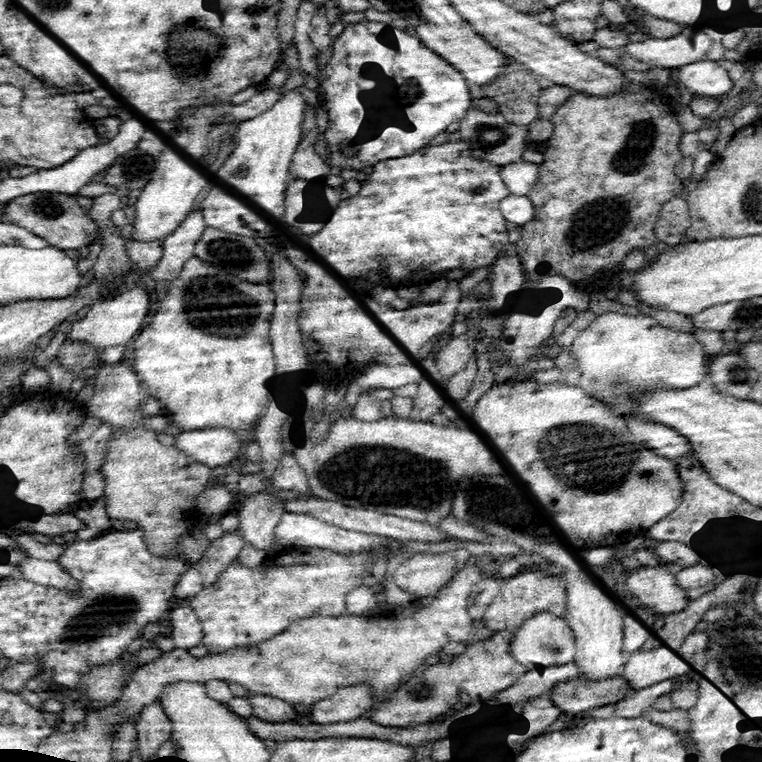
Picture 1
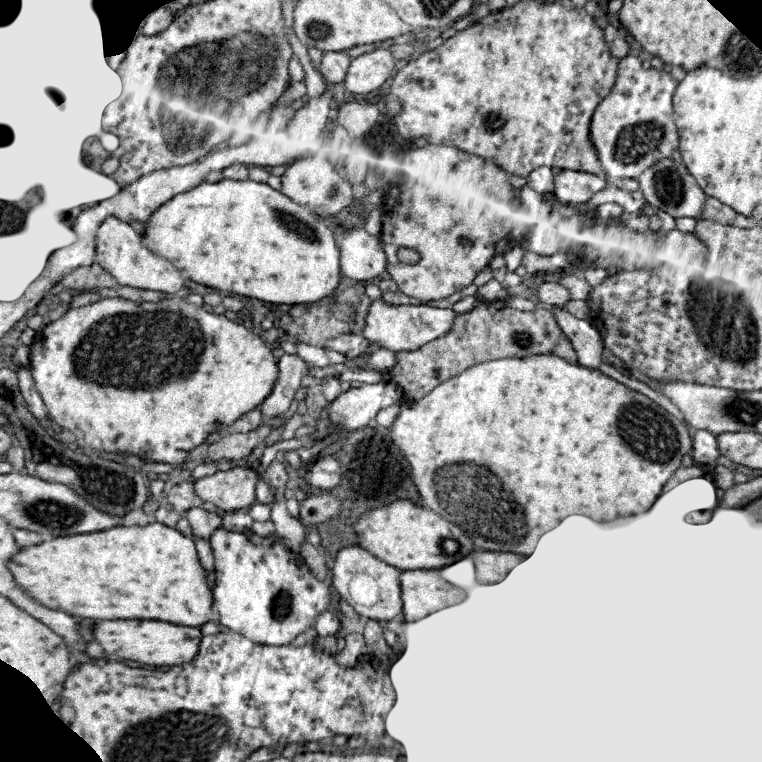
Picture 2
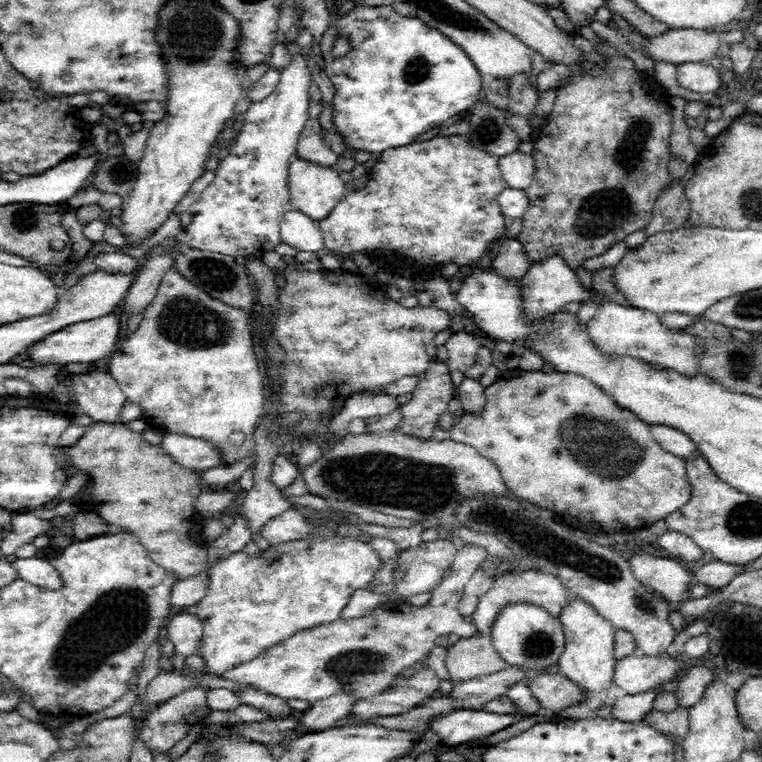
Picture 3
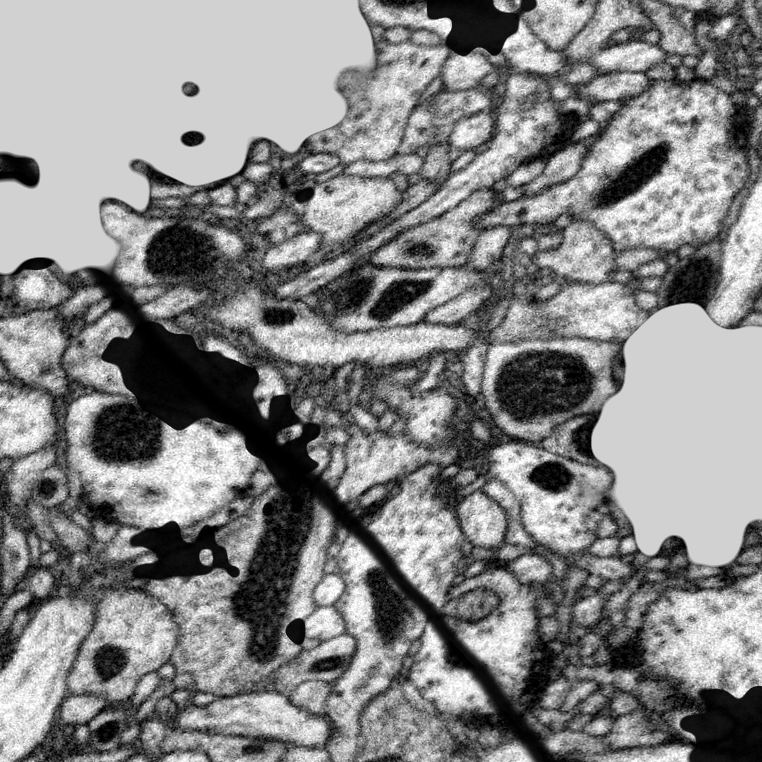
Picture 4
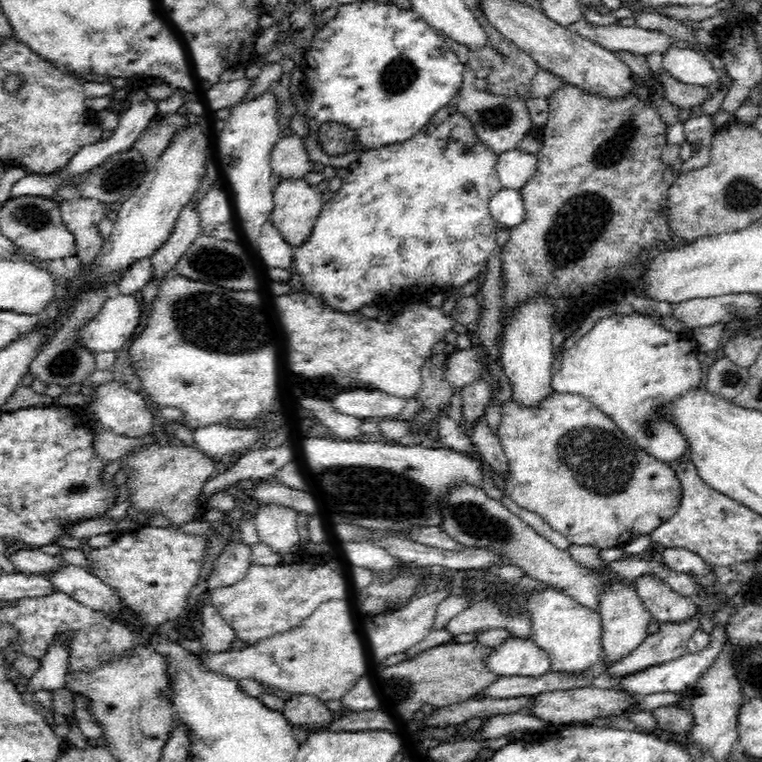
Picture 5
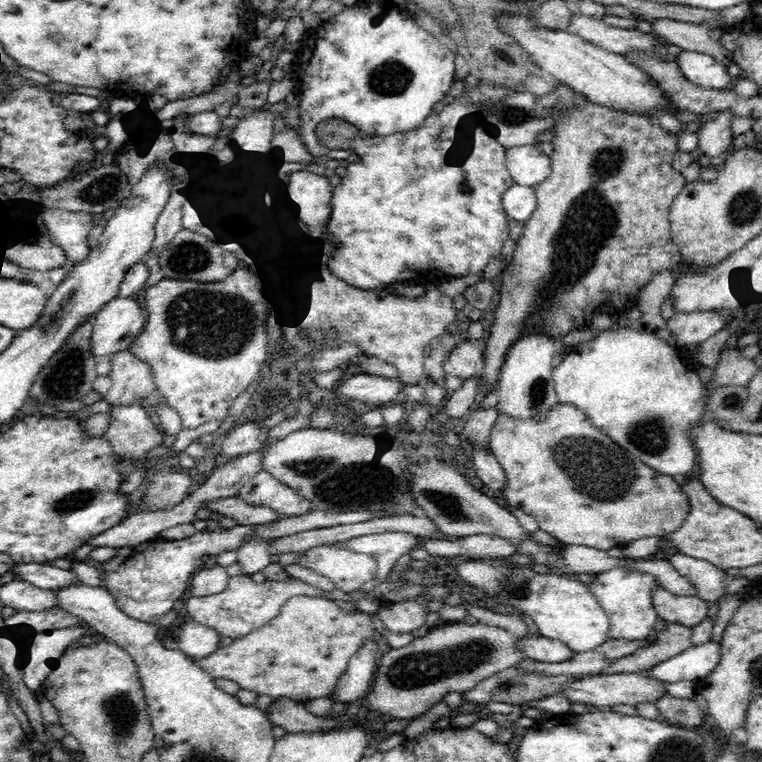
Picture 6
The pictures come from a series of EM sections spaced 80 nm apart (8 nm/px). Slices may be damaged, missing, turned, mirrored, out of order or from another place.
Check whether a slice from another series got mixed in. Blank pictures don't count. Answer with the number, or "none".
2

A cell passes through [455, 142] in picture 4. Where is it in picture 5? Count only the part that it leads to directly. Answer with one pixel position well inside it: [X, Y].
[234, 562]

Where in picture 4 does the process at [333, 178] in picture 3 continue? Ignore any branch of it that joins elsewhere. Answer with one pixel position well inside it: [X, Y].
[482, 521]

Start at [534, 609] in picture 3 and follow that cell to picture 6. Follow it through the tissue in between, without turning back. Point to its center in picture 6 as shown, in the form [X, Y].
[539, 648]

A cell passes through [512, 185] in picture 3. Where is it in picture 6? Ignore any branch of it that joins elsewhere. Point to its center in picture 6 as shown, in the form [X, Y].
[527, 166]

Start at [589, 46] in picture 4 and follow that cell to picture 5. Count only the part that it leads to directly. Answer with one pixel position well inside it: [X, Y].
[52, 675]

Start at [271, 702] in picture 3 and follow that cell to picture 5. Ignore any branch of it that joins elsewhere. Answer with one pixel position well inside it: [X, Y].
[305, 711]

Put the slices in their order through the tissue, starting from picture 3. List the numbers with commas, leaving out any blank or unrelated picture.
3, 1, 5, 6, 4

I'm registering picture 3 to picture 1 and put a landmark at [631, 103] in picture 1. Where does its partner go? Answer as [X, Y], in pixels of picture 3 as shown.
[627, 99]

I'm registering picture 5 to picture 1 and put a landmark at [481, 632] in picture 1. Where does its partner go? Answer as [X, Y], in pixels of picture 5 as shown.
[448, 639]

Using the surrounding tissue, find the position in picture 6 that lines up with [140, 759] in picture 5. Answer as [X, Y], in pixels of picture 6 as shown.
[119, 761]

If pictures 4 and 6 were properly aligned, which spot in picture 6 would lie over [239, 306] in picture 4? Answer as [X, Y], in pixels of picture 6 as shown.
[468, 516]

